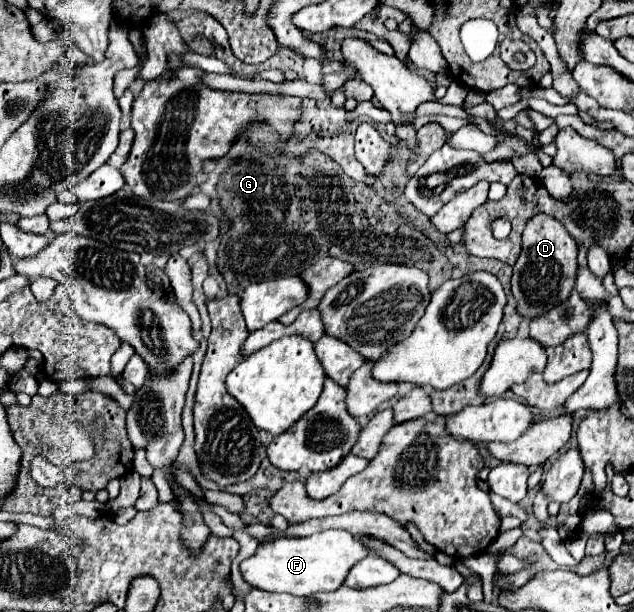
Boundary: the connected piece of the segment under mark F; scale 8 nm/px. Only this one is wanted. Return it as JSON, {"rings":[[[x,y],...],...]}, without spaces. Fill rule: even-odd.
{"rings":[[[325,530],[307,538],[277,538],[263,544],[251,558],[241,562],[239,570],[243,580],[257,590],[309,596],[315,592],[337,590],[343,584],[349,568],[353,568],[353,564],[365,556],[367,548],[361,544],[361,540],[349,536],[349,532]]]}

